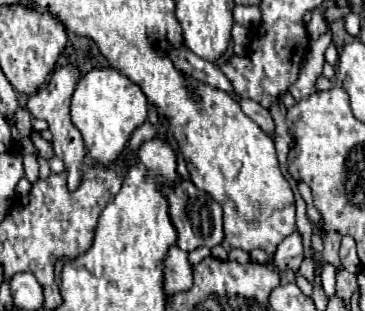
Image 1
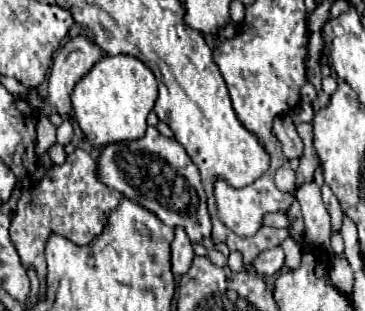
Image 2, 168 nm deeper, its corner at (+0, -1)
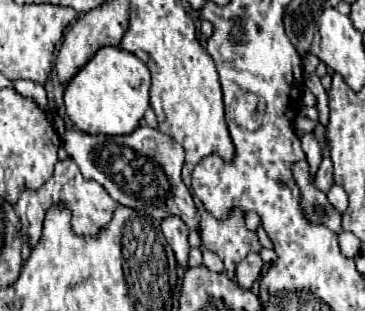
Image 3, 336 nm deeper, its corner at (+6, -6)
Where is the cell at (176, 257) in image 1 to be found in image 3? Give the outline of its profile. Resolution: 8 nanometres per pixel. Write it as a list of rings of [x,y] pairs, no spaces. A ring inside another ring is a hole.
[[[164,218],[162,220],[162,232],[176,254],[178,266],[186,266],[188,264],[188,250],[190,250],[188,226],[182,222],[182,218]]]

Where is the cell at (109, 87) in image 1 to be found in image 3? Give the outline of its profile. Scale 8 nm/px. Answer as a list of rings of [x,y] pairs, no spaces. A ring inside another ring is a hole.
[[[102,46],[66,84],[64,104],[78,130],[120,136],[138,128],[144,110],[148,108],[148,90],[150,70],[138,56],[116,46]]]

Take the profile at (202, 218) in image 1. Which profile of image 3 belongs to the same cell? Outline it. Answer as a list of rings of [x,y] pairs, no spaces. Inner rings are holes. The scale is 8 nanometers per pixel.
[[[138,126],[132,134],[126,134],[126,136],[104,136],[104,134],[92,136],[92,134],[78,132],[78,130],[66,130],[64,150],[78,164],[82,176],[86,180],[96,180],[98,184],[102,184],[118,204],[124,204],[134,210],[146,210],[158,220],[164,220],[168,216],[180,216],[190,228],[198,228],[196,212],[192,212],[190,216],[184,212],[184,210],[196,210],[192,196],[180,178],[180,170],[184,164],[184,150],[180,144],[176,144],[170,136],[162,134],[160,130],[150,128],[150,126]]]

